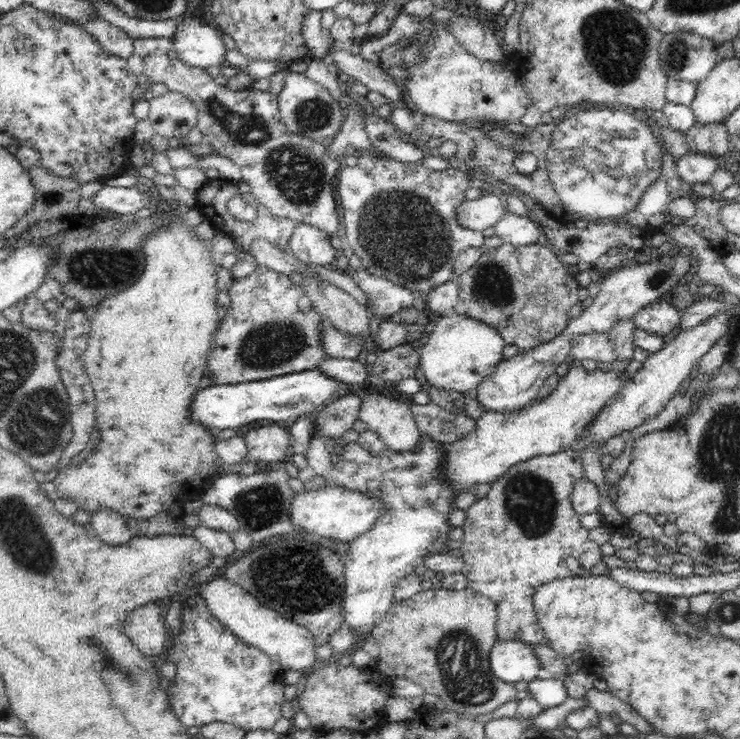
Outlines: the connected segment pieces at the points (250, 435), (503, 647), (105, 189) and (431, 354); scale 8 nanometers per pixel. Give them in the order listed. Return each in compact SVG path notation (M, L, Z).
M273 423L250 429L243 435L248 447L247 460L281 462L290 449L289 431L286 425Z
M519 640L496 641L490 650L490 671L506 683L538 679L542 669L529 643Z
M103 183L102 188L92 197L97 208L108 209L122 215L132 215L150 202L148 194L135 188L119 188Z
M458 313L444 314L438 318L433 331L429 334L429 339L418 349L419 366L423 370L424 378L426 378L426 382L430 386L455 390L455 392L465 395L473 394L476 392L478 385L487 376L490 376L494 372L496 365L504 359L504 347L505 340L503 336L490 325Z

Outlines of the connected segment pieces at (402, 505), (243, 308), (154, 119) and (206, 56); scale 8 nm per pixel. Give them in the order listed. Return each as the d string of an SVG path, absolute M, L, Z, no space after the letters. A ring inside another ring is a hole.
M421 434L420 440L422 440L420 446L413 451L398 453L386 450L382 454L370 453L358 442L347 443L344 444L344 452L339 457L339 461L333 465L330 460L331 455L323 443L324 438L315 436L304 454L307 465L317 476L324 477L328 485L358 491L370 498L378 497L382 501L382 516L378 516L374 526L344 546L346 556L343 573L346 590L342 600L343 624L358 635L359 645L363 644L372 633L374 626L378 625L378 622L389 612L395 602L393 595L398 582L414 573L414 569L422 565L428 555L440 553L450 541L447 534L452 525L448 523L447 516L454 510L453 488L441 478L441 464L445 451L443 445L434 443L434 440L426 434Z
M258 265L253 273L242 278L234 278L228 292L231 297L231 307L221 315L221 323L217 323L219 327L213 335L207 362L210 370L208 377L212 377L213 386L242 384L241 382L304 372L316 369L326 357L330 357L321 347L323 329L321 324L326 323L326 320L321 320L321 316L313 309L302 284L292 283L288 275Z
M168 91L149 103L148 118L158 136L177 138L185 142L190 130L197 127L199 113L196 105L182 93Z
M200 20L182 21L172 36L178 58L188 66L200 69L226 64L226 46L219 28Z

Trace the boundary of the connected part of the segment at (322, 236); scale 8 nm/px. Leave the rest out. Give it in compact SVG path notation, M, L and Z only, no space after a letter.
M297 224L290 243L289 252L303 263L333 264L338 251L332 247L331 238L319 228L309 224Z

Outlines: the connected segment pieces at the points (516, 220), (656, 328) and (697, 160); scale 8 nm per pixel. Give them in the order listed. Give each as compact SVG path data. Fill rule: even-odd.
M507 212L494 228L495 235L501 238L502 244L528 247L543 241L542 227L527 216Z
M658 299L636 312L633 321L635 328L656 336L666 336L680 323L680 310L668 301Z
M689 153L676 161L675 170L678 177L691 186L709 182L721 165L722 161L719 158Z

